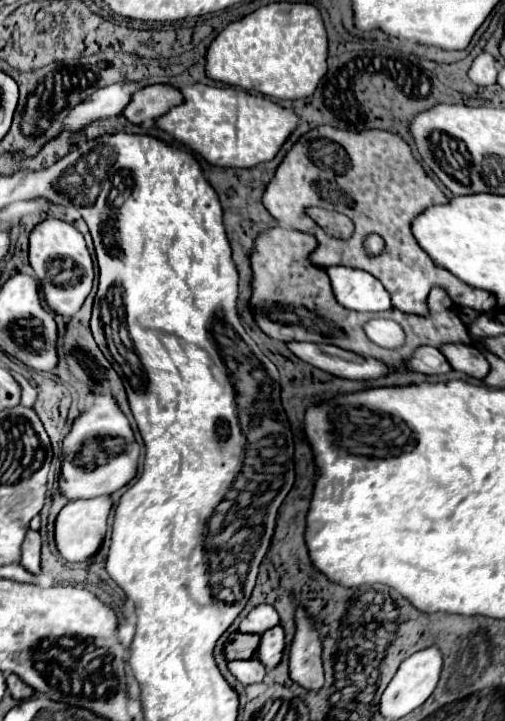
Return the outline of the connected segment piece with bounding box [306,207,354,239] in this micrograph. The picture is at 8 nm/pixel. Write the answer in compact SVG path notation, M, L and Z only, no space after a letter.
M308 207L306 213L322 227L326 229L326 233L330 233L330 237L334 239L346 239L352 235L354 231L354 225L352 221L342 215L342 213L336 213L336 211L326 211L326 209L320 209L320 207Z

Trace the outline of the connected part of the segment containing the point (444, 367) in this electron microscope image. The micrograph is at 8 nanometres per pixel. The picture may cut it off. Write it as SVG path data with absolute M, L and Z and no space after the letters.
M422 345L414 351L414 355L410 357L406 369L426 373L426 375L440 375L440 373L448 373L450 365L438 349L430 347L430 345Z

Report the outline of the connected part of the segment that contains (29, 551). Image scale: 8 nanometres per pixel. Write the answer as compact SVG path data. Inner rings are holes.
M28 529L24 543L22 543L22 565L30 571L30 573L38 573L40 571L40 547L42 547L42 539L38 531Z

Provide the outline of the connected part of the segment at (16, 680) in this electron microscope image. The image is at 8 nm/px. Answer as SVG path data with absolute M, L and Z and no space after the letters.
M10 673L10 675L6 675L8 677L8 691L12 693L12 697L16 699L16 701L22 701L22 699L28 699L28 697L32 697L36 691L30 687L30 685L26 685L18 675L14 675L14 673Z

